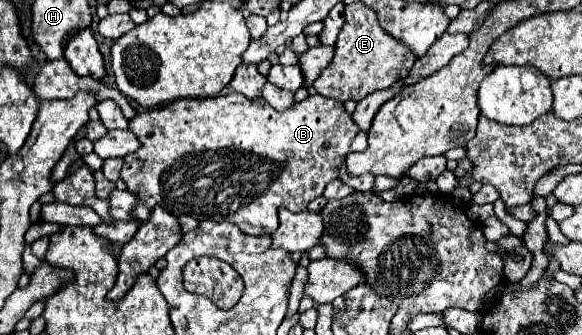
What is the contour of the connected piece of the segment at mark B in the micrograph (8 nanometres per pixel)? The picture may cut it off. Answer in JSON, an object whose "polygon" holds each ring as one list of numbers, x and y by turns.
{"polygon":[[229,91,229,93,221,93,217,97,209,97,209,99,179,99,179,101,173,101,165,107,157,107,157,109,151,109,151,111,143,111,139,115,135,115,131,121,129,121,129,129,139,137,141,141,141,147,135,151,135,153,129,153,125,157,125,167,121,171,121,179,127,183,127,189,133,191,133,193,139,193,139,203,137,203,137,219,139,221,145,221,151,213,151,209,155,205,161,205,165,211,173,213,173,215,191,215,193,219,197,221,205,221,205,219,213,219,213,221,229,221,229,223,235,223,239,225,239,229,247,235,271,235,275,231,275,223,277,223,277,209,283,205,287,207,289,211,297,213,297,211,305,211,307,205,321,197,327,183,337,179,339,177,339,169,341,165,345,163,345,157,347,153,351,151,365,151,367,149,367,134,361,133,361,129,357,127,357,123,353,121,353,117,345,111,343,103,341,101,335,101,335,99,327,99,327,97,321,97,321,95,313,95,313,97,307,97,305,101,301,103,293,103,289,109,285,111,275,111,263,97,257,97,257,99,247,99,245,95,239,95,235,91]]}

